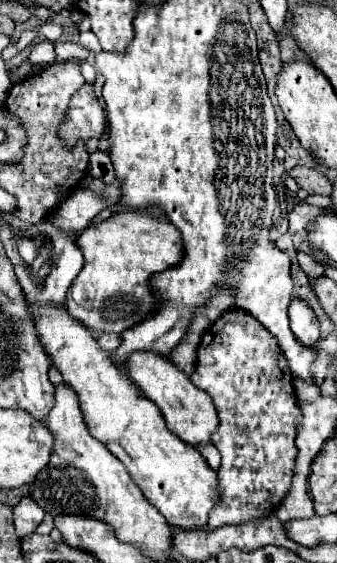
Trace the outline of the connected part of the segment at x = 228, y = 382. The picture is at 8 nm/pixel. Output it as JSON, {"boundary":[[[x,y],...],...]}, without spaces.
{"boundary":[[[227,310],[205,330],[197,348],[197,368],[191,374],[191,382],[211,396],[219,412],[219,428],[213,434],[213,444],[221,452],[221,468],[217,470],[221,504],[211,512],[207,530],[225,524],[251,522],[273,514],[293,482],[293,468],[297,460],[295,436],[303,416],[293,390],[291,370],[287,368],[283,350],[279,348],[275,336],[271,336],[267,328],[247,310]]]}

